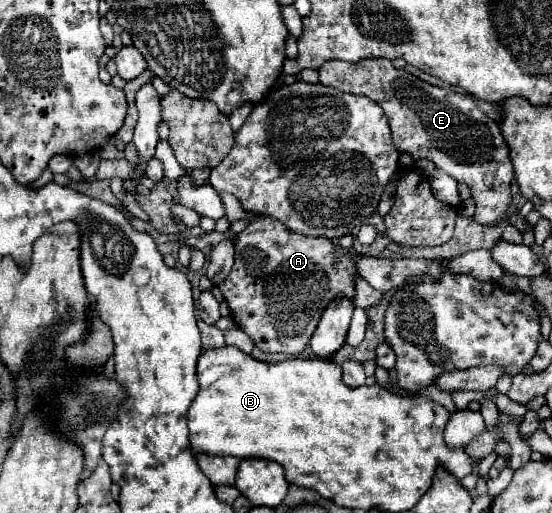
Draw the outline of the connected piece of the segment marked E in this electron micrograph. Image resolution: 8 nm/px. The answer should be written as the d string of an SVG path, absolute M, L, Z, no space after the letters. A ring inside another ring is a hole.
M363 59L357 65L327 61L327 65L319 69L319 83L375 101L389 119L397 151L411 153L415 159L427 157L437 169L471 187L479 223L491 225L505 213L511 203L509 185L513 181L509 149L499 125L477 107L471 95L423 83L405 69L395 69L387 59Z

